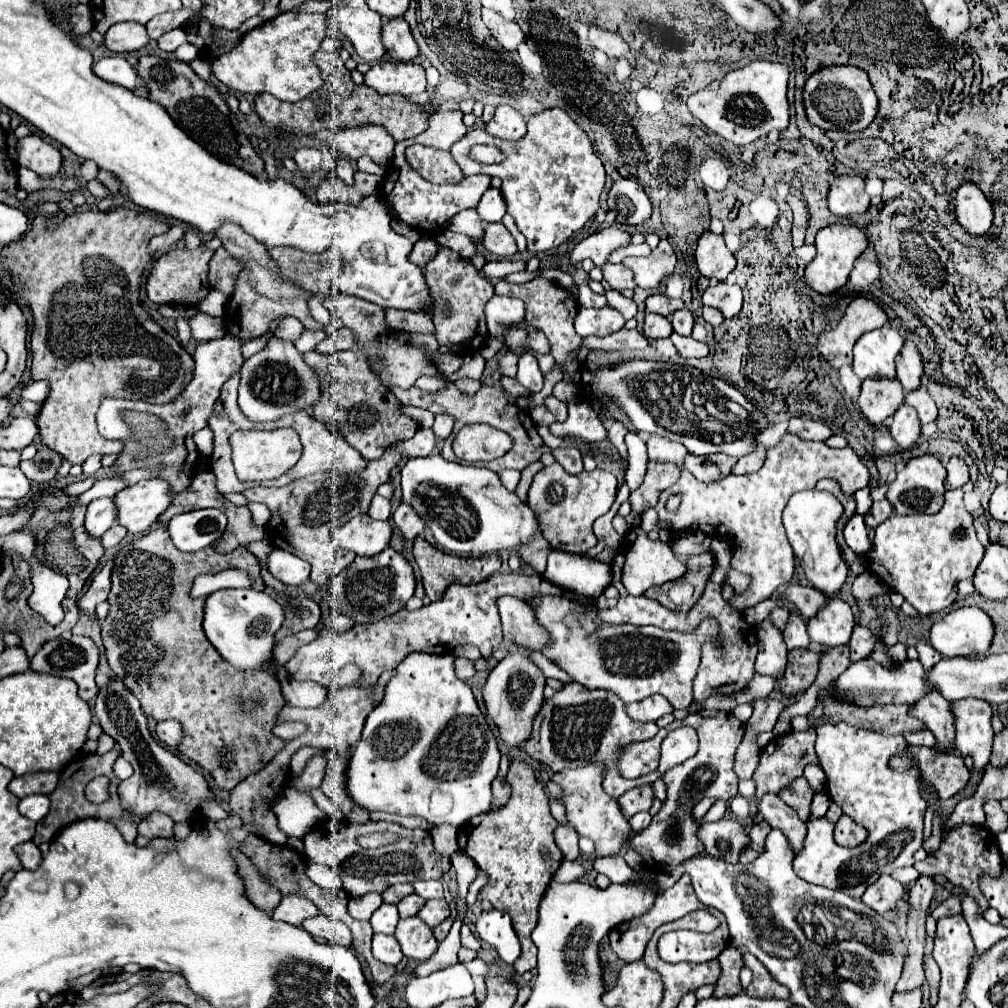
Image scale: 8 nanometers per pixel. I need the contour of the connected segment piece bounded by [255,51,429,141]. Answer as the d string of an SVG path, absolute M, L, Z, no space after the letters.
M317 51L315 63L317 67L325 69L325 85L317 93L309 95L307 99L299 103L283 103L269 93L261 93L255 97L255 111L263 119L265 127L279 129L293 135L313 135L321 129L337 131L339 127L345 125L355 127L363 123L379 123L387 127L387 131L395 137L395 141L415 137L427 129L429 113L423 107L403 99L403 95L381 95L367 85L355 85L351 73L345 69L343 61L339 59L339 51L333 53Z

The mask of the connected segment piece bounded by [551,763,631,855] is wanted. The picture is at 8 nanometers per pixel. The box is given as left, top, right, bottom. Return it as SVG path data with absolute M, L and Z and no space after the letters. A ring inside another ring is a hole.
M589 763L579 769L567 769L555 773L551 779L561 785L563 799L567 805L567 819L575 823L579 835L591 837L595 841L595 855L617 855L625 841L631 837L629 819L623 815L619 801L603 791L604 765Z

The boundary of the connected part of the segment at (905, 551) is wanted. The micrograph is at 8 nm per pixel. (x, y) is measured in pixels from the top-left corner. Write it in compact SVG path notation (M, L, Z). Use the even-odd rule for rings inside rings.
M951 489L945 493L943 509L935 515L899 515L893 513L875 529L873 547L867 553L869 571L873 571L885 585L893 591L899 591L907 603L911 603L921 615L931 615L947 609L957 595L957 583L961 579L973 579L977 565L983 559L983 545L979 543L973 517L967 513L963 505L963 489Z

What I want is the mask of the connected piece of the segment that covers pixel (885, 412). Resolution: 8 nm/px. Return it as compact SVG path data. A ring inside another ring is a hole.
M865 379L857 403L867 421L879 425L899 409L903 397L903 385L897 379Z

